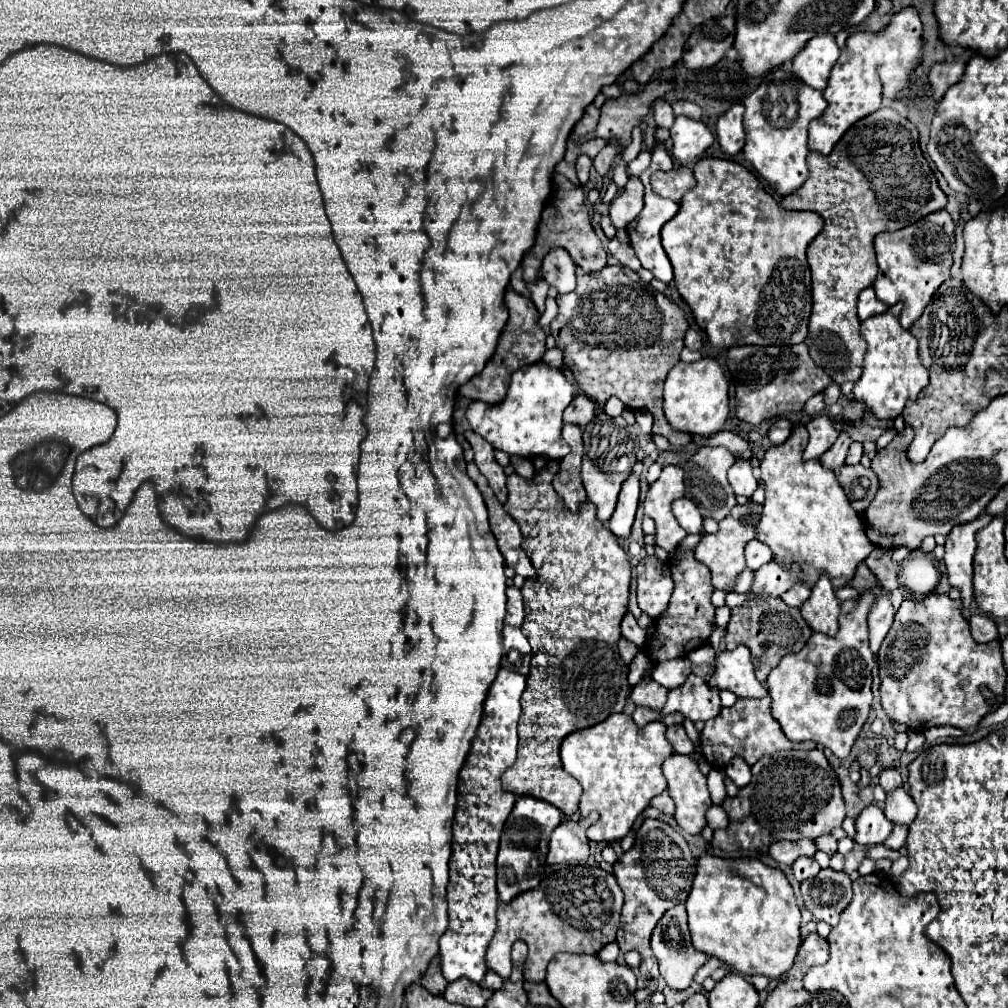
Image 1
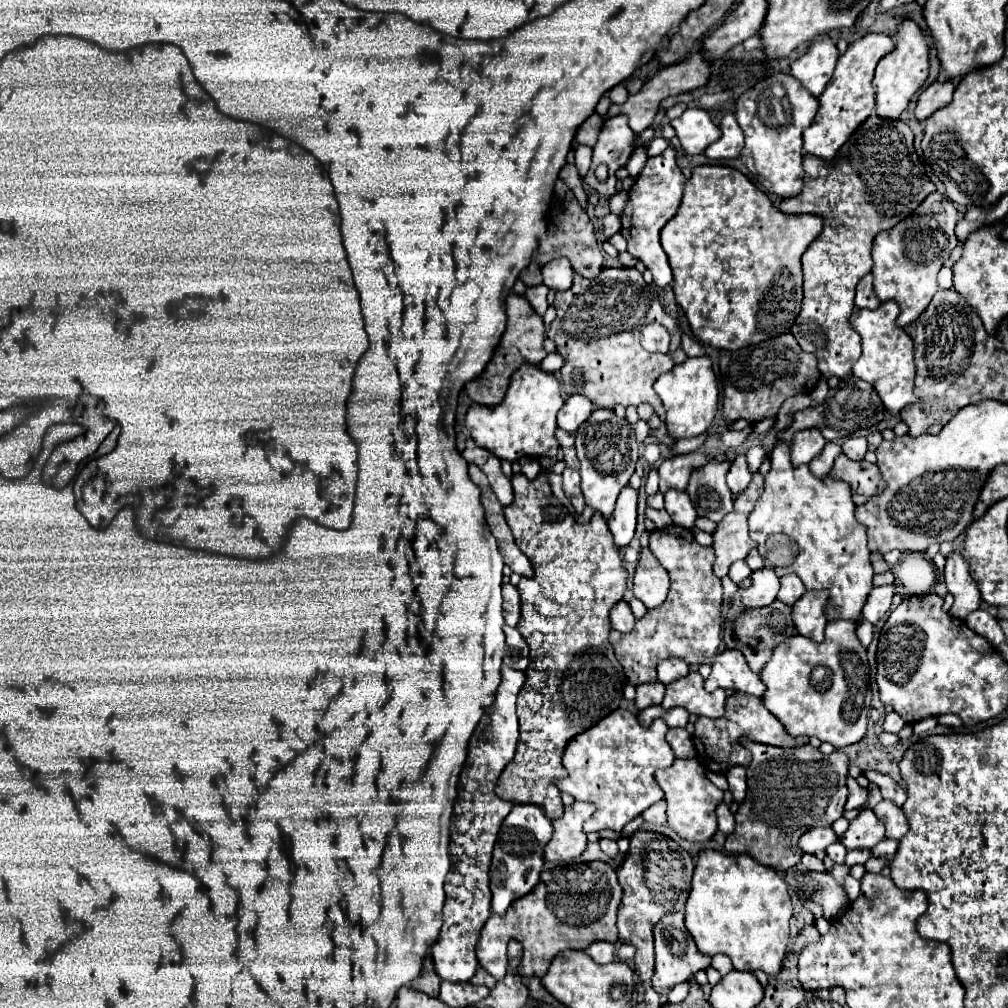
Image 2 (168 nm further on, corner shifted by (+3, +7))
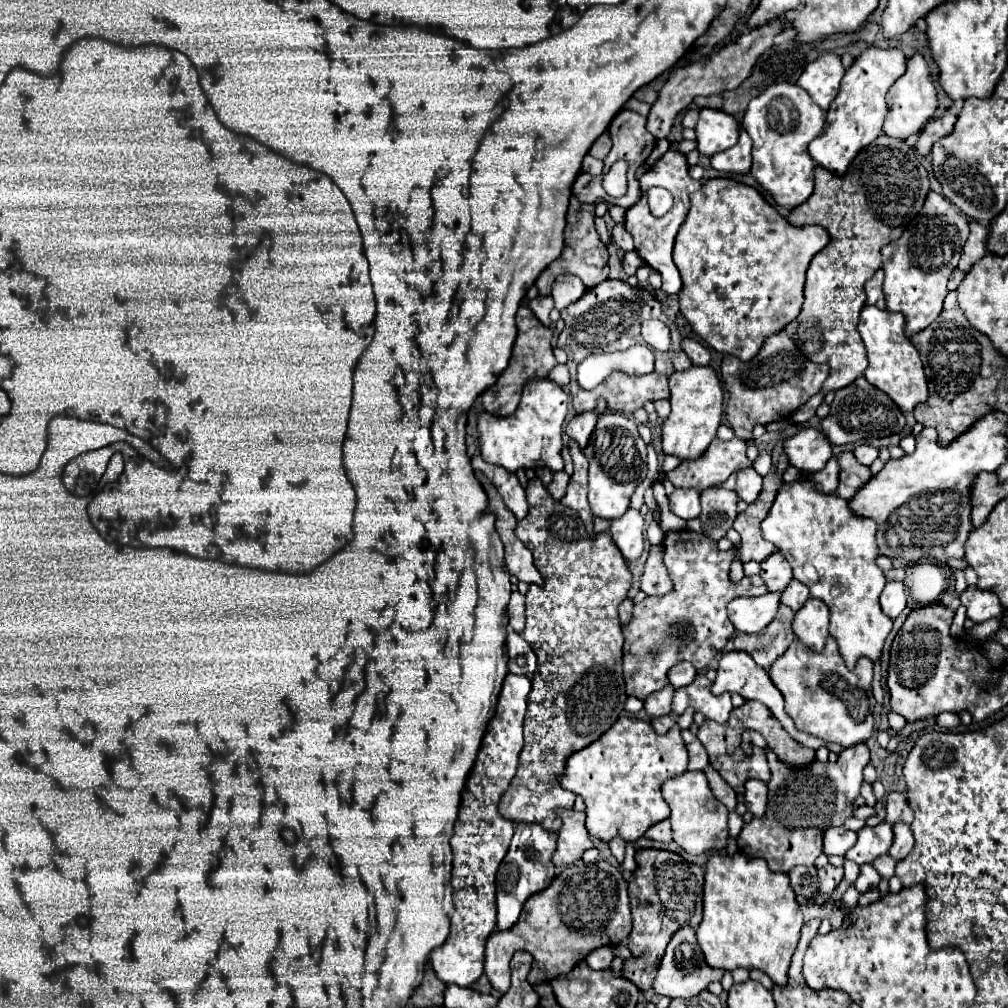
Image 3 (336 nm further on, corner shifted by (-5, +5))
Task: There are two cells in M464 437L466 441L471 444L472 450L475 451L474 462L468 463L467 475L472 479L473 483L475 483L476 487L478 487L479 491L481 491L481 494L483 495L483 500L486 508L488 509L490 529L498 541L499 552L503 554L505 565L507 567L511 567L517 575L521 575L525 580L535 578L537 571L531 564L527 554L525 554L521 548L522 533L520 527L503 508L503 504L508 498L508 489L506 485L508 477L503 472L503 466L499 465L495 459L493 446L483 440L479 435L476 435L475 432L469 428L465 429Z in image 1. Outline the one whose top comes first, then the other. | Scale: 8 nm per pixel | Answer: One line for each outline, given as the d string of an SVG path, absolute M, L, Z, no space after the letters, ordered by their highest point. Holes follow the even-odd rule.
M469 428L465 429L464 437L471 444L472 450L475 451L475 466L479 468L481 475L489 482L491 489L495 492L496 499L504 504L508 498L506 485L508 477L503 472L503 466L499 465L495 459L493 446Z
M475 462L468 463L467 475L483 495L488 509L490 529L498 541L499 552L503 554L505 565L511 567L517 575L521 575L525 580L535 578L537 571L521 548L522 533L518 523L506 513L503 504L496 499L495 492L479 472Z

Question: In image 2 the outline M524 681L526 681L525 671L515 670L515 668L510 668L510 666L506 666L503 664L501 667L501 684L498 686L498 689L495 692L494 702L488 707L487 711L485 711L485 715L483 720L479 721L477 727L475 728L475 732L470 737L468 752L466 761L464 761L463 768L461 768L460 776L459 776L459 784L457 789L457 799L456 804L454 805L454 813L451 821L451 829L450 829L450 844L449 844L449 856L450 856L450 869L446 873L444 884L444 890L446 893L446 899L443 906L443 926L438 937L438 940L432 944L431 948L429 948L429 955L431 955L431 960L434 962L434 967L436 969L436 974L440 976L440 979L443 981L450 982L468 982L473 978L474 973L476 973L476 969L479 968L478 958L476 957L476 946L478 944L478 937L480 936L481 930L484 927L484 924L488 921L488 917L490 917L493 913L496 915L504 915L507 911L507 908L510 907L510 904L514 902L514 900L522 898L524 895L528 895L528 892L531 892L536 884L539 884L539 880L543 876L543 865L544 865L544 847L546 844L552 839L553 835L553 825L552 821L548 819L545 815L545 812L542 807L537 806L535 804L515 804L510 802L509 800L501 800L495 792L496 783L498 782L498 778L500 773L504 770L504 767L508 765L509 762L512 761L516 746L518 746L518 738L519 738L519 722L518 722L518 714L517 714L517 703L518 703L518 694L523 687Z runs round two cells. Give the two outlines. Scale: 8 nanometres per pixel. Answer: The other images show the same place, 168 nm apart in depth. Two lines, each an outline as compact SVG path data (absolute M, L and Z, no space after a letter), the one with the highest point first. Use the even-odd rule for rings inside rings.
M503 664L501 667L501 684L495 692L494 702L485 711L483 720L479 721L475 732L470 737L466 761L461 768L457 799L450 829L450 869L446 873L444 890L446 899L443 906L443 926L438 940L429 948L429 955L434 962L436 974L443 981L468 982L479 968L476 957L478 937L488 917L493 914L491 909L492 894L490 891L490 865L493 858L493 849L504 818L512 810L514 803L501 800L495 792L496 783L504 767L512 761L519 738L519 722L517 714L518 694L526 681L525 671L515 670Z
M515 804L502 821L493 849L490 865L491 909L504 915L514 900L528 895L543 876L544 847L552 839L553 825L542 807L535 804Z

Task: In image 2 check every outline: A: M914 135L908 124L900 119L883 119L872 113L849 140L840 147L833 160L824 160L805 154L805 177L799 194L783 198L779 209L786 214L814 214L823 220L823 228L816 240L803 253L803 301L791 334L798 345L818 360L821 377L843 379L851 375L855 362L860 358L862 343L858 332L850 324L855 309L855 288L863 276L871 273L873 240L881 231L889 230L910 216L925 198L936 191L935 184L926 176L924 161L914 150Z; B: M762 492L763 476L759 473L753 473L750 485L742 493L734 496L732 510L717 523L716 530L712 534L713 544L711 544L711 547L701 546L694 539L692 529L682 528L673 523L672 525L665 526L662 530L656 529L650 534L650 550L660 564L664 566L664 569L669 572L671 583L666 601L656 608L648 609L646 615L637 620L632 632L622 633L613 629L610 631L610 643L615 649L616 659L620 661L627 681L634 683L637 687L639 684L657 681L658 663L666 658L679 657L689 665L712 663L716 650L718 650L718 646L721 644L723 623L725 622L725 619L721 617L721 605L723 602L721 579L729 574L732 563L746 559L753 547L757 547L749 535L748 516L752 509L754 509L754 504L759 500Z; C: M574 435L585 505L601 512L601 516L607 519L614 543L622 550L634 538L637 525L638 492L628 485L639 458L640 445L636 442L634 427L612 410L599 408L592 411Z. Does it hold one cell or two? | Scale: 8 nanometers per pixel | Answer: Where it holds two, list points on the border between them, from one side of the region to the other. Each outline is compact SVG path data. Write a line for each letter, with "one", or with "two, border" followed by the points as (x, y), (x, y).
A: one
B: two, border (711, 546), (714, 555), (712, 570), (720, 579)
C: two, border (627, 485), (617, 495), (613, 510), (607, 519)

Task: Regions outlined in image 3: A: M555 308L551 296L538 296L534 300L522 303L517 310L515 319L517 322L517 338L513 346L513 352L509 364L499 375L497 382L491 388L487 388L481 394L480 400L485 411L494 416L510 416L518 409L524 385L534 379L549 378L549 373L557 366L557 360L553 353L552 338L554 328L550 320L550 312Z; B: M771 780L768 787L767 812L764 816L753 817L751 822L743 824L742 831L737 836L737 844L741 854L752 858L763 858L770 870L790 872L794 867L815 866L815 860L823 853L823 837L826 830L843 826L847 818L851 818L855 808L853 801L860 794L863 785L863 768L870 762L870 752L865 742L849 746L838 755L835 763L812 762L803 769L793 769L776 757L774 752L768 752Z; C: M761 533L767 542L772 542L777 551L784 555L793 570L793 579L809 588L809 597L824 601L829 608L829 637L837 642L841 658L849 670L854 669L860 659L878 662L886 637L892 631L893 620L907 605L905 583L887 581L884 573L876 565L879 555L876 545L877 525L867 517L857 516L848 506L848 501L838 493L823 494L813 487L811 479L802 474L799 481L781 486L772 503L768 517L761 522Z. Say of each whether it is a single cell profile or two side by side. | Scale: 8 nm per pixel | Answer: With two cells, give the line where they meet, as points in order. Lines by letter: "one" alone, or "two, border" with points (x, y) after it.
A: two, border (526, 303), (546, 326), (551, 327)
B: one
C: two, border (887, 581), (881, 589), (878, 603), (892, 620)

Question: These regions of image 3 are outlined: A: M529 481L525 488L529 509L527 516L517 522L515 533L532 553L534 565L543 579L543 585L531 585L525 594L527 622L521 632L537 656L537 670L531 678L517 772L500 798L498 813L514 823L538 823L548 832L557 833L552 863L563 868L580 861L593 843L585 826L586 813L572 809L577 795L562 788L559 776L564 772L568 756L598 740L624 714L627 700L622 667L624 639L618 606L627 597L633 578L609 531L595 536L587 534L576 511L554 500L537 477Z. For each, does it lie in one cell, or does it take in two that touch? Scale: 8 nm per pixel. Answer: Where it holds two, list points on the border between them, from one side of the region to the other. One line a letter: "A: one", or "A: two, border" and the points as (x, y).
A: two, border (571, 809), (559, 808), (555, 812), (561, 822), (558, 832)

